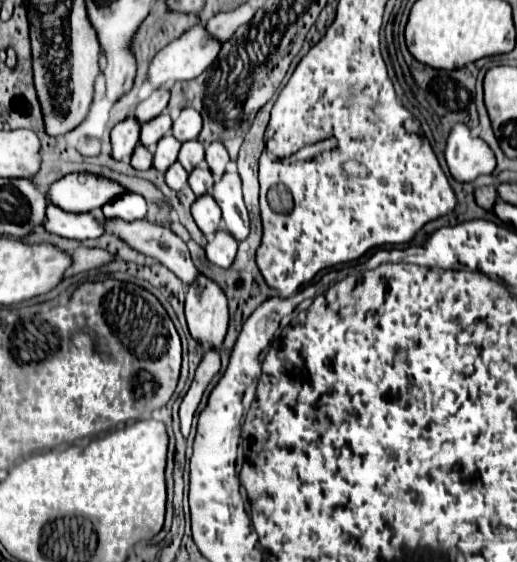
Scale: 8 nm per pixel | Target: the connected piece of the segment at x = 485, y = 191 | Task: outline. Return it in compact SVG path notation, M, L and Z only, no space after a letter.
M484 186L484 188L478 188L474 192L476 196L476 204L482 206L484 210L492 210L496 200L498 200L498 192L496 192L496 186Z

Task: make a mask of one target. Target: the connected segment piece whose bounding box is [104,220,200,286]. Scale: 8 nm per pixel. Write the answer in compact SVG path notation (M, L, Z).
M104 220L104 226L106 226L106 232L108 232L108 234L120 236L122 240L126 240L126 242L128 242L132 248L136 248L138 252L156 258L160 264L164 264L168 270L172 270L172 272L182 280L184 286L194 284L194 278L200 276L200 270L194 266L194 262L192 262L192 258L190 258L190 252L188 252L188 248L186 248L186 244L184 244L170 228L154 226L154 224L150 224L148 220L138 220L138 222Z

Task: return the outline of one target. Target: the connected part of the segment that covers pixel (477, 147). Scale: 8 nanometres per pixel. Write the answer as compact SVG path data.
M456 124L448 138L444 150L450 174L458 182L474 182L482 174L492 174L496 168L496 158L490 146L474 138L466 124Z

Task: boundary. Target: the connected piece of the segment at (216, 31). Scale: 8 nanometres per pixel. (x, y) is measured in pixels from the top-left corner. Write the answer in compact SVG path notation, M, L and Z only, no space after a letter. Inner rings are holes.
M242 4L238 6L236 10L232 12L222 12L222 14L216 14L208 24L206 24L206 32L216 40L216 42L226 42L234 32L236 28L244 22L250 22L254 16L254 10L248 6L248 4Z

